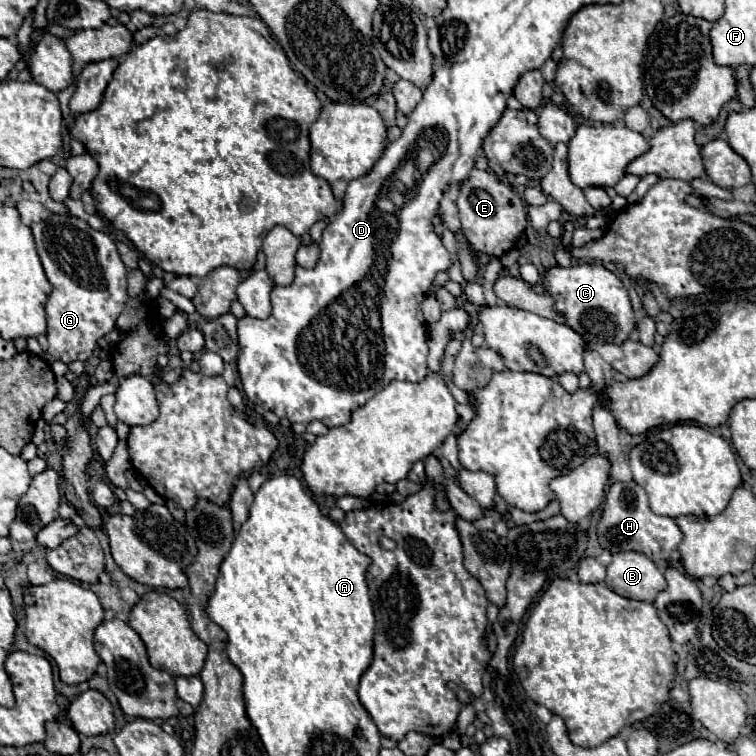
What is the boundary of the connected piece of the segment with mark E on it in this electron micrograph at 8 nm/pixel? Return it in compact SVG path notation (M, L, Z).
M473 169L467 181L461 185L457 209L461 219L459 233L465 237L469 247L473 247L473 251L487 257L503 257L517 245L527 227L527 215L521 197L511 189L509 183L499 181L495 173L487 173L481 169Z

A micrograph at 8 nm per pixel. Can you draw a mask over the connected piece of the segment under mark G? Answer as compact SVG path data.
M51 215L49 219L45 219L41 223L33 223L31 231L33 231L35 243L37 243L37 253L43 263L45 275L47 275L49 283L53 285L53 291L45 305L47 353L53 359L63 361L65 365L69 365L73 361L87 361L95 351L97 341L115 329L117 317L125 309L125 303L129 299L127 267L123 265L123 261L117 253L115 241L107 233L91 229L89 223L83 219L77 219L71 215Z

